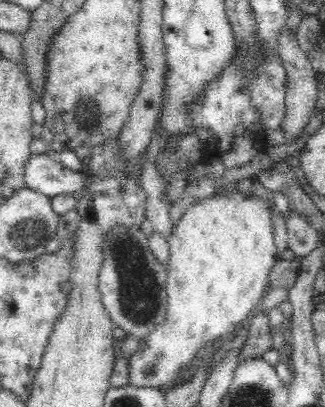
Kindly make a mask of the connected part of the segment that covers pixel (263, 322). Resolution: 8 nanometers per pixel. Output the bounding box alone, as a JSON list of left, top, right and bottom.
[239,312,273,362]

